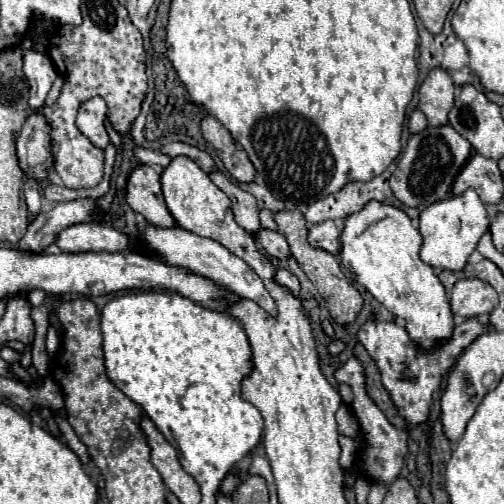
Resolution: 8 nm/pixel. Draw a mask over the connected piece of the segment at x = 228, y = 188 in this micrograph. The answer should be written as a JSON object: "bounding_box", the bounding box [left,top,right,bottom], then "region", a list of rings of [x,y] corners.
{"bounding_box":[210,172,260,236],"region":[[[212,172],[210,180],[232,200],[232,210],[234,210],[234,218],[236,218],[238,226],[244,228],[250,236],[256,236],[260,230],[256,198],[250,192],[242,190],[232,180],[228,180],[222,172]]]}

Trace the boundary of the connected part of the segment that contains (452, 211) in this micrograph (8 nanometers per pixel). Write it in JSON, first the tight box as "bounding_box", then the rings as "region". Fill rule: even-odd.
{"bounding_box":[420,190,490,272],"region":[[[466,190],[462,196],[452,196],[436,204],[430,204],[420,214],[420,234],[424,238],[420,258],[432,268],[460,272],[466,266],[468,256],[476,250],[478,240],[488,230],[488,226],[490,226],[488,212],[474,190]]]}

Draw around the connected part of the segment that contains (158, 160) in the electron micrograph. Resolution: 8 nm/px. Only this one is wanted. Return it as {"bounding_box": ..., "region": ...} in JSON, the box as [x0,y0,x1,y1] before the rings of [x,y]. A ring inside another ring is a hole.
{"bounding_box":[134,148,170,166],"region":[[[136,148],[134,150],[136,158],[142,162],[142,164],[160,164],[160,166],[168,166],[170,164],[170,156],[162,154],[162,152],[152,152],[152,150],[144,150],[144,148]]]}

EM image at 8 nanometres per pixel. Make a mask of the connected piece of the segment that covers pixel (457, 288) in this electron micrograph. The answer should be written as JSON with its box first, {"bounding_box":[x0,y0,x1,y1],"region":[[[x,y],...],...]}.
{"bounding_box":[450,278,496,318],"region":[[[462,278],[452,288],[450,306],[462,318],[492,312],[496,308],[496,290],[478,278]]]}

